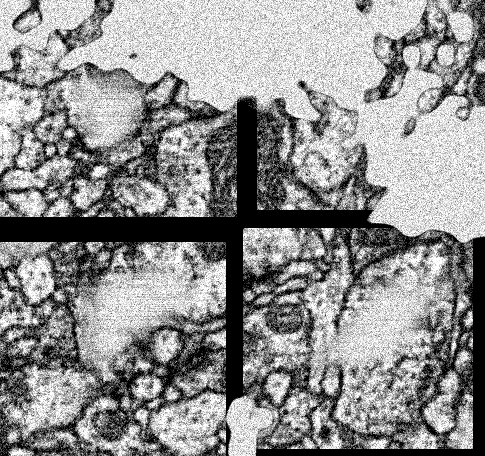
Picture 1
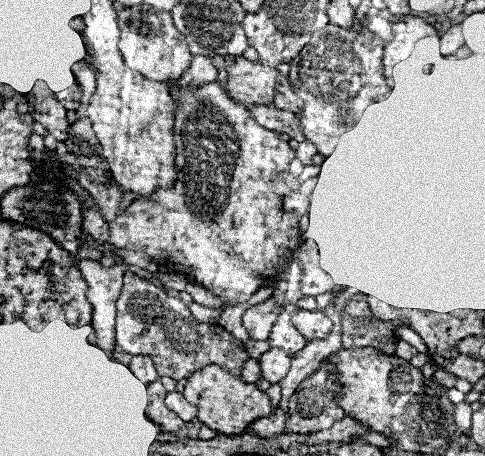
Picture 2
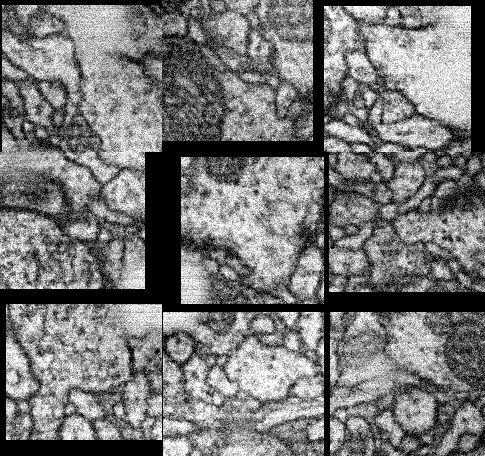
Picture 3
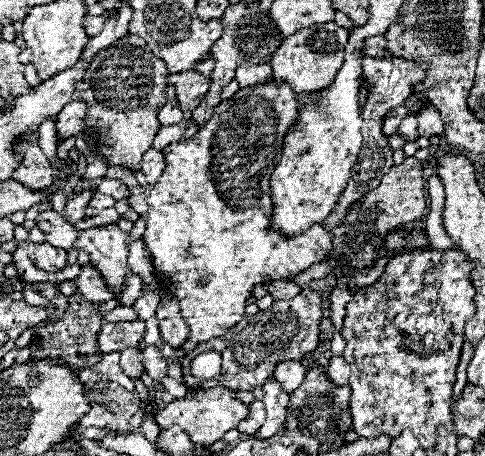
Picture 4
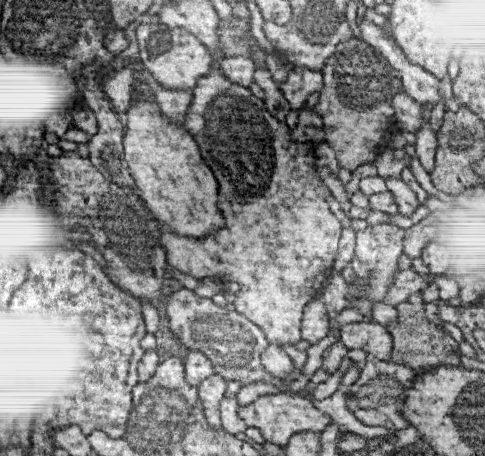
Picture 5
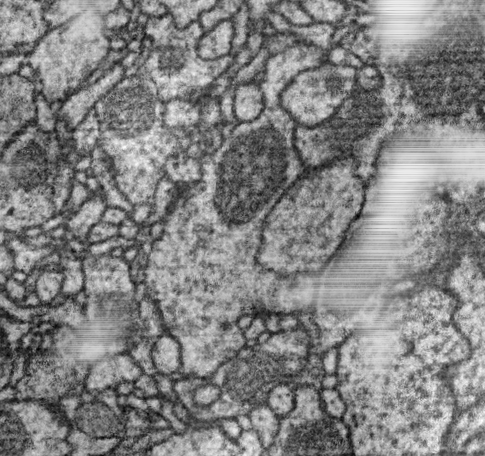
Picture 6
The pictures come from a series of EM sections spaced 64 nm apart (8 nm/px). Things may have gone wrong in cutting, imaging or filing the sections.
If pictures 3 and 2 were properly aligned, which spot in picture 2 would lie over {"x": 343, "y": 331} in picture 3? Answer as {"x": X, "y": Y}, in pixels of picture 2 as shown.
{"x": 303, "y": 376}

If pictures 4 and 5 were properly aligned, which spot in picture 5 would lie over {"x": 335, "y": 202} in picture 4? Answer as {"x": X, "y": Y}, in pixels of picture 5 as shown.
{"x": 149, "y": 202}

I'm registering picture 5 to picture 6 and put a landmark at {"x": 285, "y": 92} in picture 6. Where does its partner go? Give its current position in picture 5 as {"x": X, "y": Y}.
{"x": 205, "y": 55}

